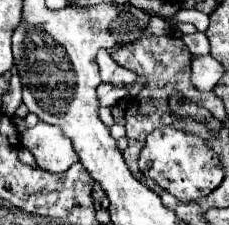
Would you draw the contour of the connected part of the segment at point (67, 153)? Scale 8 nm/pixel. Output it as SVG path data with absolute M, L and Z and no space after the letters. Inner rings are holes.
M39 122L35 128L21 132L21 144L33 152L39 168L53 174L65 172L75 162L79 162L73 144L65 134L61 134L61 128L45 122Z

